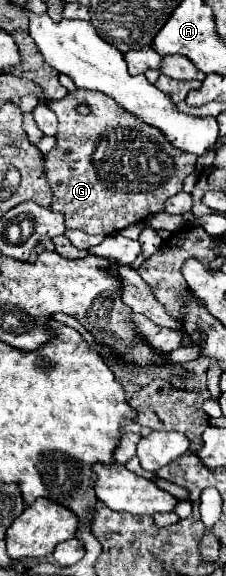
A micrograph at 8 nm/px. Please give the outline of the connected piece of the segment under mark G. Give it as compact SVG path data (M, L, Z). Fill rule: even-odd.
M76 90L68 92L68 96L64 96L62 100L50 102L50 108L58 116L58 142L56 148L46 154L46 176L54 192L52 210L64 214L64 222L68 228L110 236L130 224L144 222L148 214L164 212L166 200L182 190L184 178L196 168L198 156L184 154L176 146L170 146L170 142L162 138L162 130L158 130L156 126L146 126L146 122L134 118L134 114L128 114L128 110L122 110L122 106L118 106L106 94ZM82 102L92 108L92 114L86 118L76 114L76 106Z

